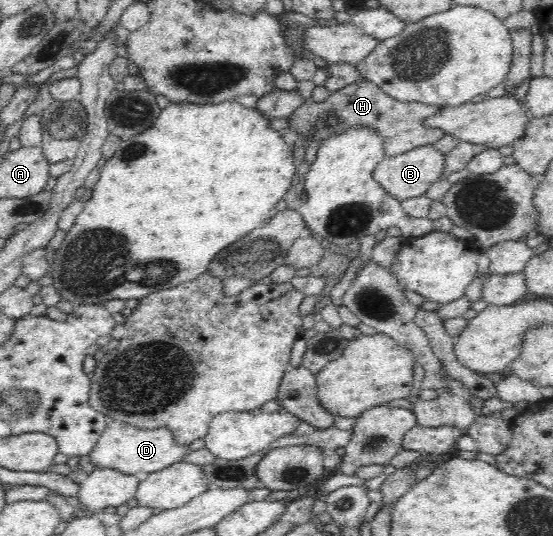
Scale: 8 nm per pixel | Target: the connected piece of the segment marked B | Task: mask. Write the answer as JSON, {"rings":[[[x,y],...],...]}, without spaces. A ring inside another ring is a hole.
{"rings":[[[431,144],[414,148],[412,151],[404,152],[399,156],[386,156],[372,172],[372,176],[388,194],[400,199],[422,196],[426,190],[440,180],[445,165],[446,156],[434,149]]]}

